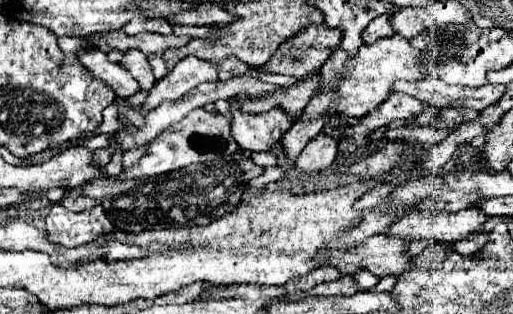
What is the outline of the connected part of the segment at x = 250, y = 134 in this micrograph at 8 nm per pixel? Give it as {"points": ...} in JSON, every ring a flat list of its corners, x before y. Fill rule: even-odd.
{"points":[[232,98,230,100,230,110,234,116,232,136,242,148,252,152,262,152,278,144,292,124,290,116,280,108,272,108,266,114,248,114,240,112,238,108,240,98,238,100]]}

